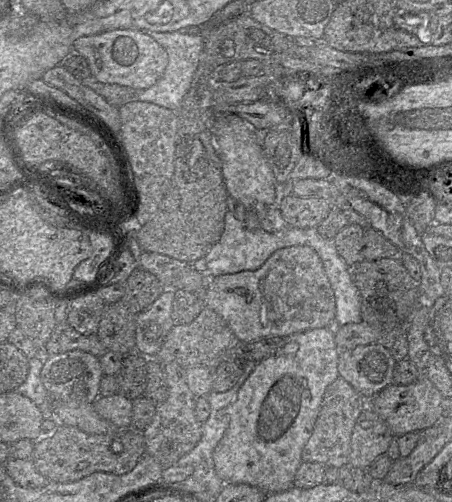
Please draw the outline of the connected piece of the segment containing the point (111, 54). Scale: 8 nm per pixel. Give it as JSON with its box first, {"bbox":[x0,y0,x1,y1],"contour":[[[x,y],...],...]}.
{"bbox":[73,29,168,89],"contour":[[[116,29],[82,36],[73,43],[73,50],[88,61],[92,77],[97,81],[133,89],[153,86],[162,77],[168,65],[165,49],[154,38],[138,30]]]}

